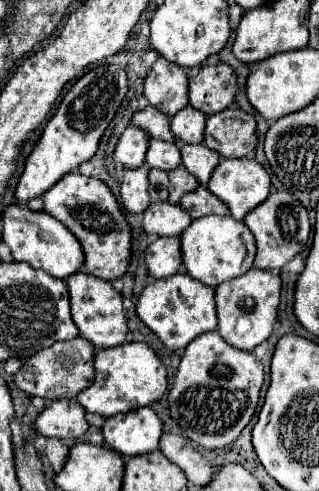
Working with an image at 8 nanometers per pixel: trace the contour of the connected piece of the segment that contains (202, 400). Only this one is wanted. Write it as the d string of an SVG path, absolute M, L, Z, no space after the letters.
M217 331L195 337L181 357L173 387L169 391L169 411L185 435L203 449L219 449L233 443L251 421L265 383L263 363L243 349L235 349Z

